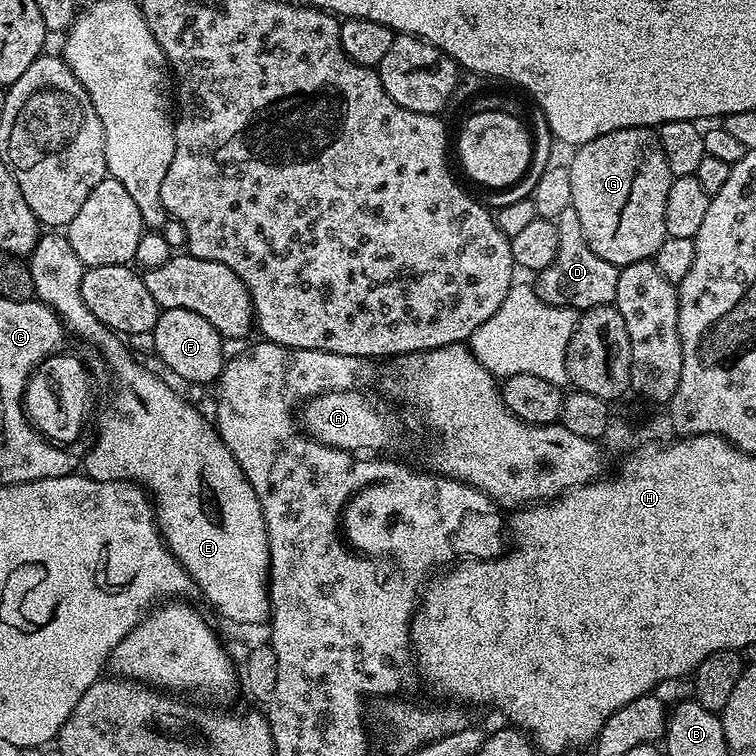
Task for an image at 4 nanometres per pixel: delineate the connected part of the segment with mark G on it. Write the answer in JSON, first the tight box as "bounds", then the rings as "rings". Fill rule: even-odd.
{"bounds":[567,128,673,266],"rings":[[[627,128],[602,134],[590,142],[579,145],[572,156],[572,164],[567,165],[570,174],[570,194],[572,206],[582,222],[582,234],[598,258],[617,266],[651,261],[658,246],[668,236],[666,230],[666,194],[670,194],[673,182],[670,166],[666,166],[666,154],[662,154],[660,137],[651,128]]]}

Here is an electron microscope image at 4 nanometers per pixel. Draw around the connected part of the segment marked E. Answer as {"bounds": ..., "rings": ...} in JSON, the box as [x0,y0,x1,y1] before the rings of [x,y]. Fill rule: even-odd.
{"bounds":[26,230,270,624],"rings":[[[48,230],[41,235],[26,263],[34,278],[35,299],[49,304],[57,316],[64,321],[65,329],[81,336],[88,344],[100,351],[102,359],[116,377],[113,378],[112,397],[100,416],[100,433],[96,445],[82,460],[82,468],[87,476],[98,482],[118,482],[130,480],[143,486],[154,501],[156,523],[164,537],[168,549],[176,555],[179,564],[187,569],[191,581],[200,587],[205,598],[228,620],[236,624],[260,624],[269,619],[268,567],[270,566],[270,546],[268,531],[262,514],[258,494],[246,478],[242,466],[230,454],[226,442],[220,440],[213,421],[208,420],[192,404],[187,404],[166,381],[155,376],[148,368],[143,368],[128,353],[128,348],[117,333],[98,322],[94,314],[82,302],[82,278],[86,271],[84,264],[76,257],[67,235],[56,230]]]}

